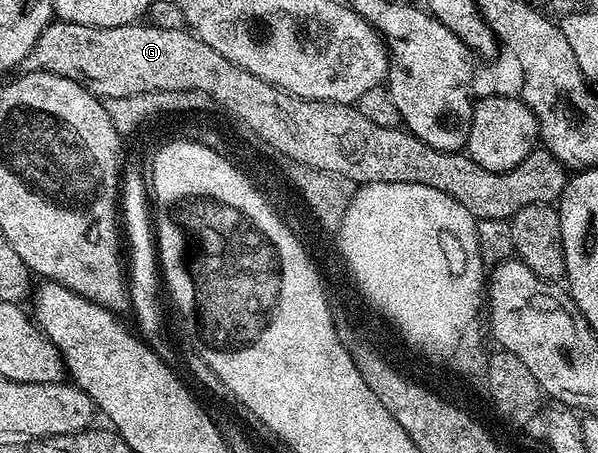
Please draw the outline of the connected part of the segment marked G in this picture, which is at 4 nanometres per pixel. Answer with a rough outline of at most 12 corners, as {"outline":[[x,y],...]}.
{"outline":[[52,21],[23,66],[101,100],[201,91],[285,160],[438,189],[478,221],[555,204],[542,145],[482,169],[286,93],[185,29]]}

